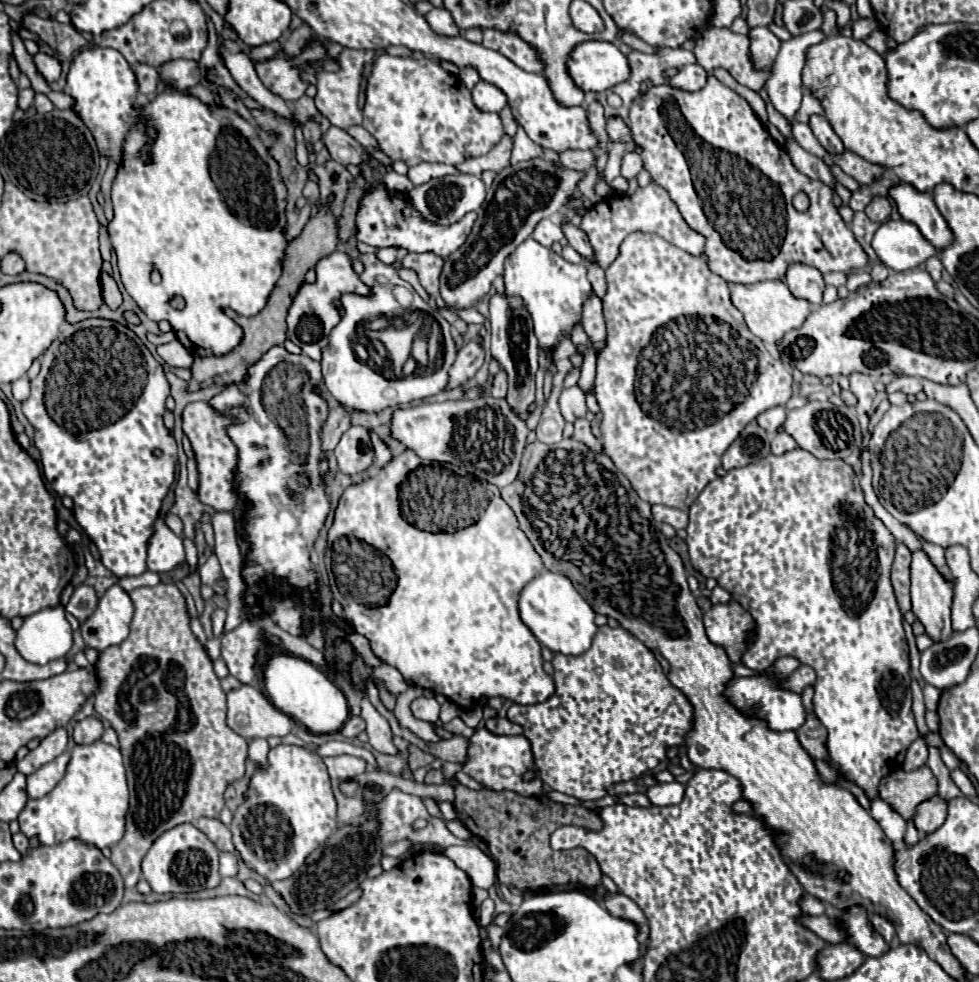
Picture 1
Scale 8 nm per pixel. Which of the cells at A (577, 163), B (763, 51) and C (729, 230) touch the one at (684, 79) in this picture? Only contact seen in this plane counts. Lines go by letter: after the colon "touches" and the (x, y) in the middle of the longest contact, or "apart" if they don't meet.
A: apart
B: apart
C: touches (685, 90)

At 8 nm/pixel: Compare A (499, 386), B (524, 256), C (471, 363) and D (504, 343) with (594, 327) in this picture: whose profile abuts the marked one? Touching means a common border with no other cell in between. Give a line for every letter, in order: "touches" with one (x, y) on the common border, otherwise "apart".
A: apart
B: touches (583, 305)
C: apart
D: apart

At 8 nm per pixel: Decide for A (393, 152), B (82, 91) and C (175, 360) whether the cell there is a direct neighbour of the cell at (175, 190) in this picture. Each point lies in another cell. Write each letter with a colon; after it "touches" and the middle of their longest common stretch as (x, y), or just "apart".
A: apart
B: touches (126, 135)
C: touches (182, 343)

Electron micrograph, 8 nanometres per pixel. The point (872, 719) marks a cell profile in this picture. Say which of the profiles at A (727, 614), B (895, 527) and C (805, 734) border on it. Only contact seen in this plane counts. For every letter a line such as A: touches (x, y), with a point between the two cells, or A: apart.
A: touches (755, 626)
B: touches (873, 511)
C: touches (821, 723)

